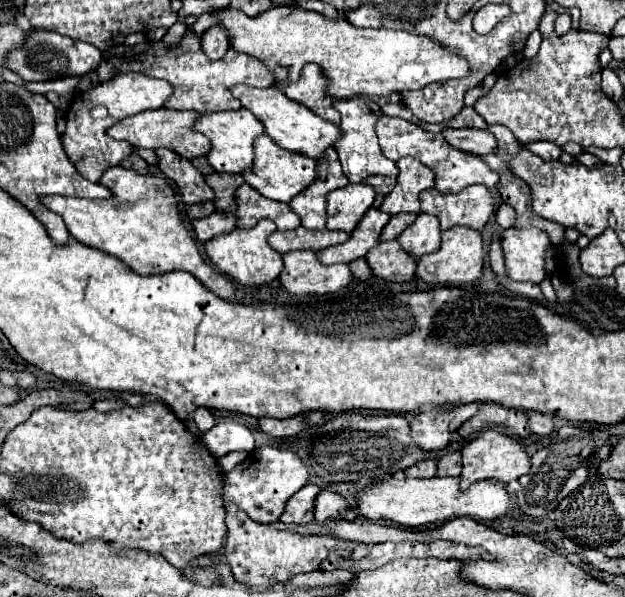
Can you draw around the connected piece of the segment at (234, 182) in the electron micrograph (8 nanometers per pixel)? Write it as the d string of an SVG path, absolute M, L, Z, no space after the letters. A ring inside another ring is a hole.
M211 173L205 177L207 185L215 191L215 207L217 211L237 211L235 191L243 185L241 175L227 175L227 173Z

